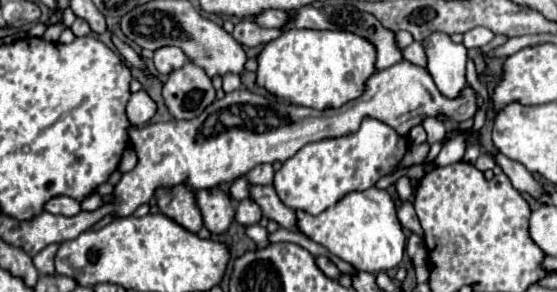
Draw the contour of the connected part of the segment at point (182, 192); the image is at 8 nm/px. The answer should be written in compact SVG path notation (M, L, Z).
M177 185L169 191L159 189L157 191L157 205L165 217L173 219L175 223L179 223L181 227L185 227L191 233L199 233L199 229L203 227L195 191L187 185Z

